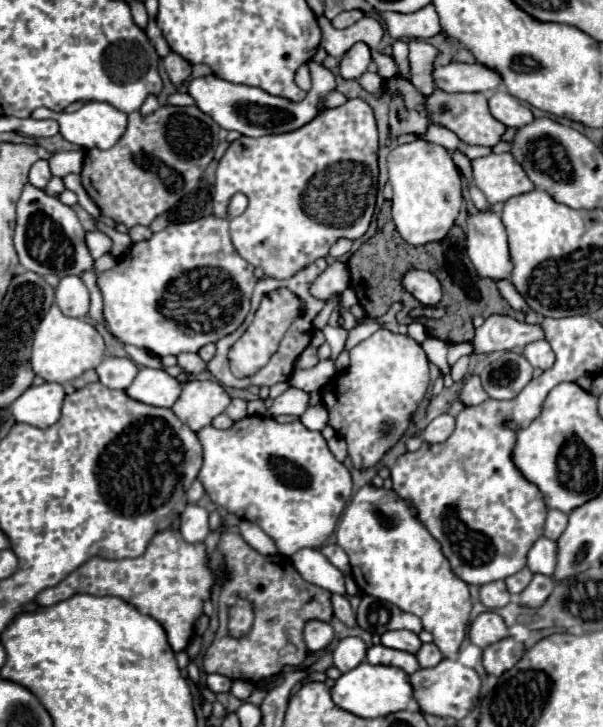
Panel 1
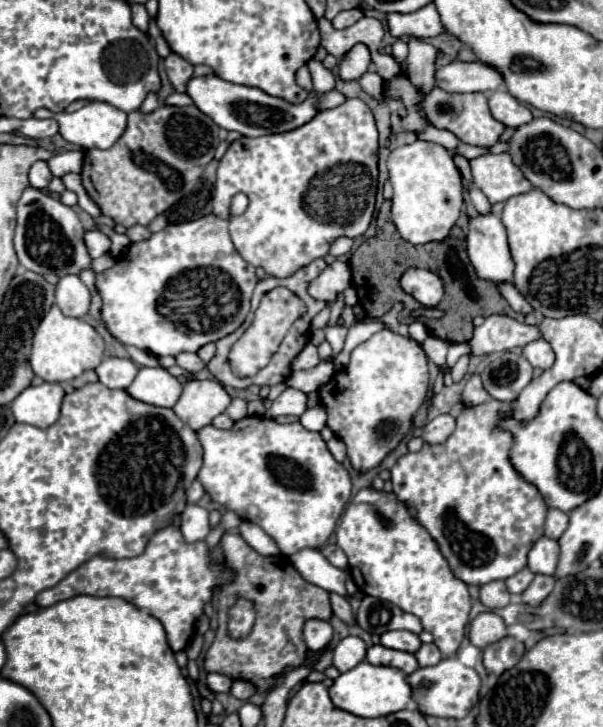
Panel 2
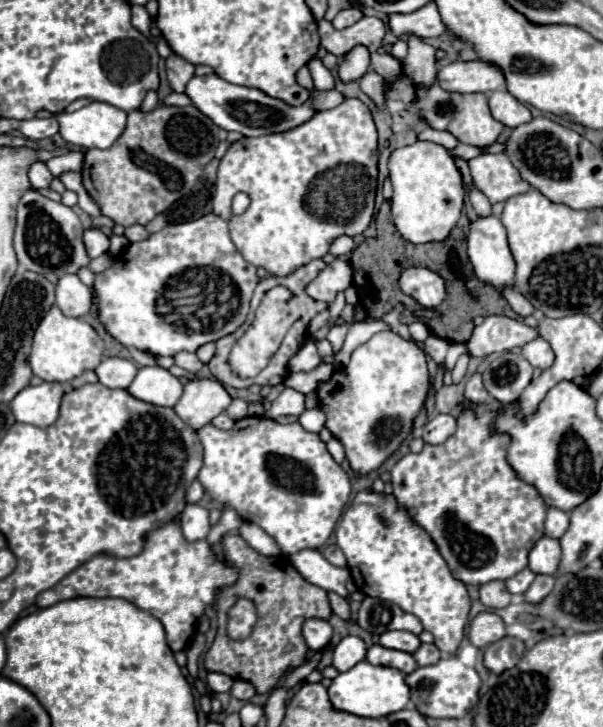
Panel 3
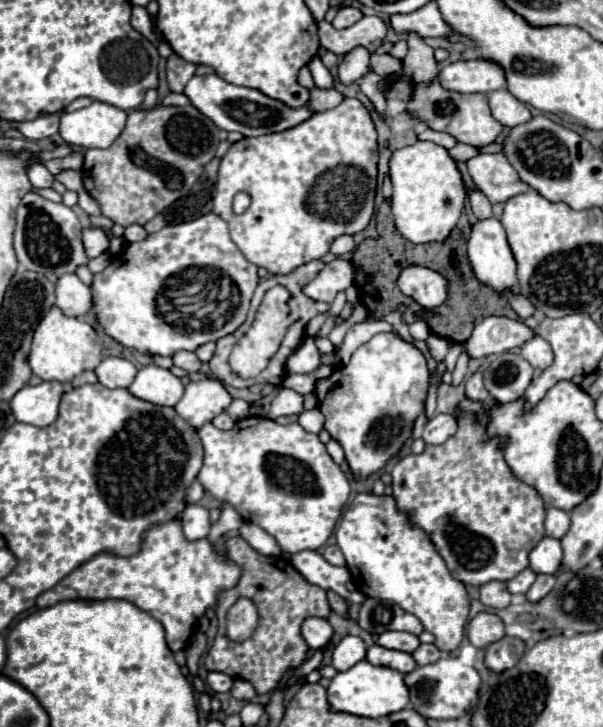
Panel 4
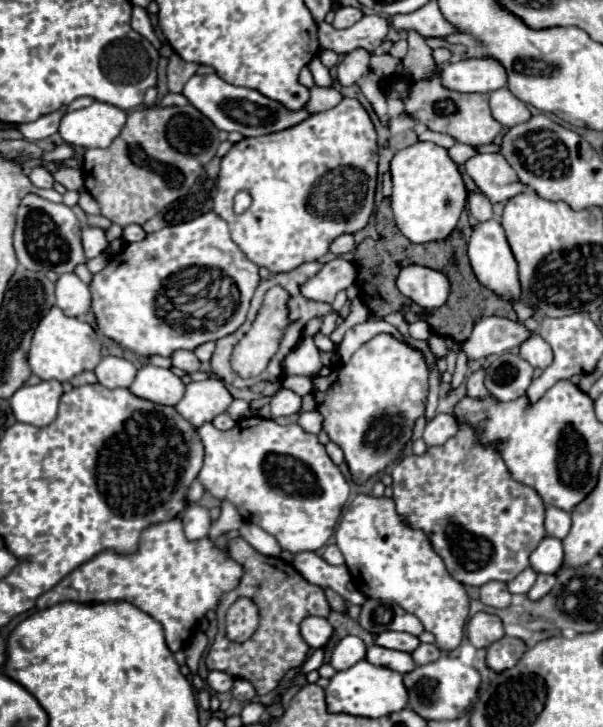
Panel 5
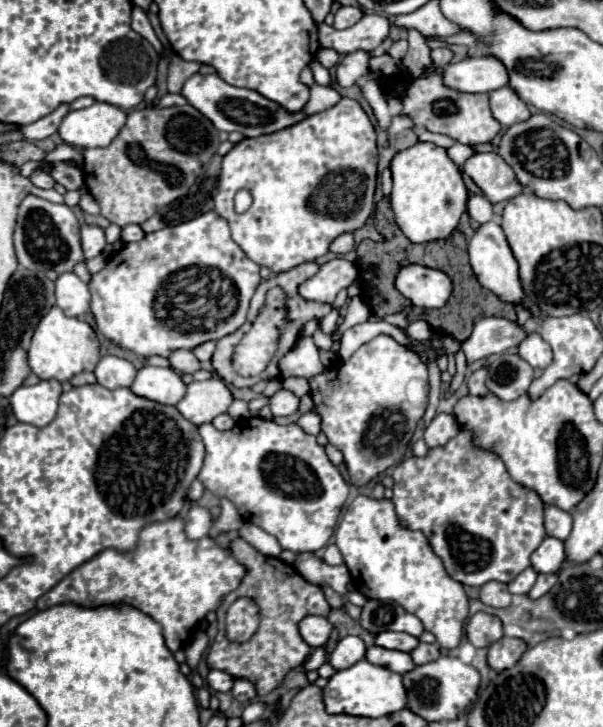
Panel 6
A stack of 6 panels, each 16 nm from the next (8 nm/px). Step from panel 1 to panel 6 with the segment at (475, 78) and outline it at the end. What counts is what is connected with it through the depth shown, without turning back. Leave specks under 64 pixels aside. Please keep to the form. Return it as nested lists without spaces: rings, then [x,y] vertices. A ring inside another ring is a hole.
[[[486,54],[448,64],[442,80],[458,92],[492,92],[508,84],[508,72],[498,58]]]

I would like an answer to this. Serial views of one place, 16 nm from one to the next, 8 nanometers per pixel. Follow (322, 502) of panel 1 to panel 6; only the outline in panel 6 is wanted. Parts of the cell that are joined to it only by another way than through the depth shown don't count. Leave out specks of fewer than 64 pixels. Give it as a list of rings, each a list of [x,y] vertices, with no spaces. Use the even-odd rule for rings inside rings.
[[[264,418],[240,420],[228,432],[220,432],[212,424],[204,424],[198,430],[206,446],[206,458],[198,480],[206,490],[210,490],[216,498],[228,498],[246,522],[252,522],[272,534],[280,542],[282,550],[296,554],[316,552],[328,544],[338,522],[338,514],[348,498],[350,484],[330,462],[324,446],[316,442],[316,436],[306,434],[298,424],[278,426],[274,420]]]

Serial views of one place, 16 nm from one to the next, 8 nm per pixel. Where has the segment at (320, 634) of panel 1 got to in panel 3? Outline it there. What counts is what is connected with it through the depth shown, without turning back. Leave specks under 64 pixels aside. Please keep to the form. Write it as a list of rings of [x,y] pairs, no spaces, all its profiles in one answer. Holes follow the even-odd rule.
[[[306,620],[304,628],[302,628],[304,640],[308,644],[308,648],[312,652],[320,652],[328,646],[328,642],[332,640],[332,626],[326,620]]]

